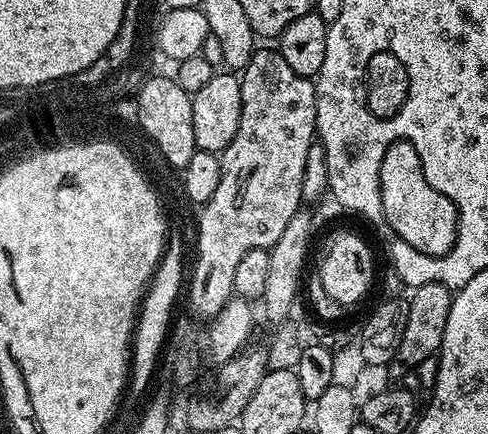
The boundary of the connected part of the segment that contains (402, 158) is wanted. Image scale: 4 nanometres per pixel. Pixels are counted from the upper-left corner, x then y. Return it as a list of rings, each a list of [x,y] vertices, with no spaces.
[[[399,139],[386,149],[379,187],[384,223],[401,236],[407,246],[425,255],[445,255],[452,250],[459,235],[459,213],[453,202],[425,179],[421,158],[407,139]]]

